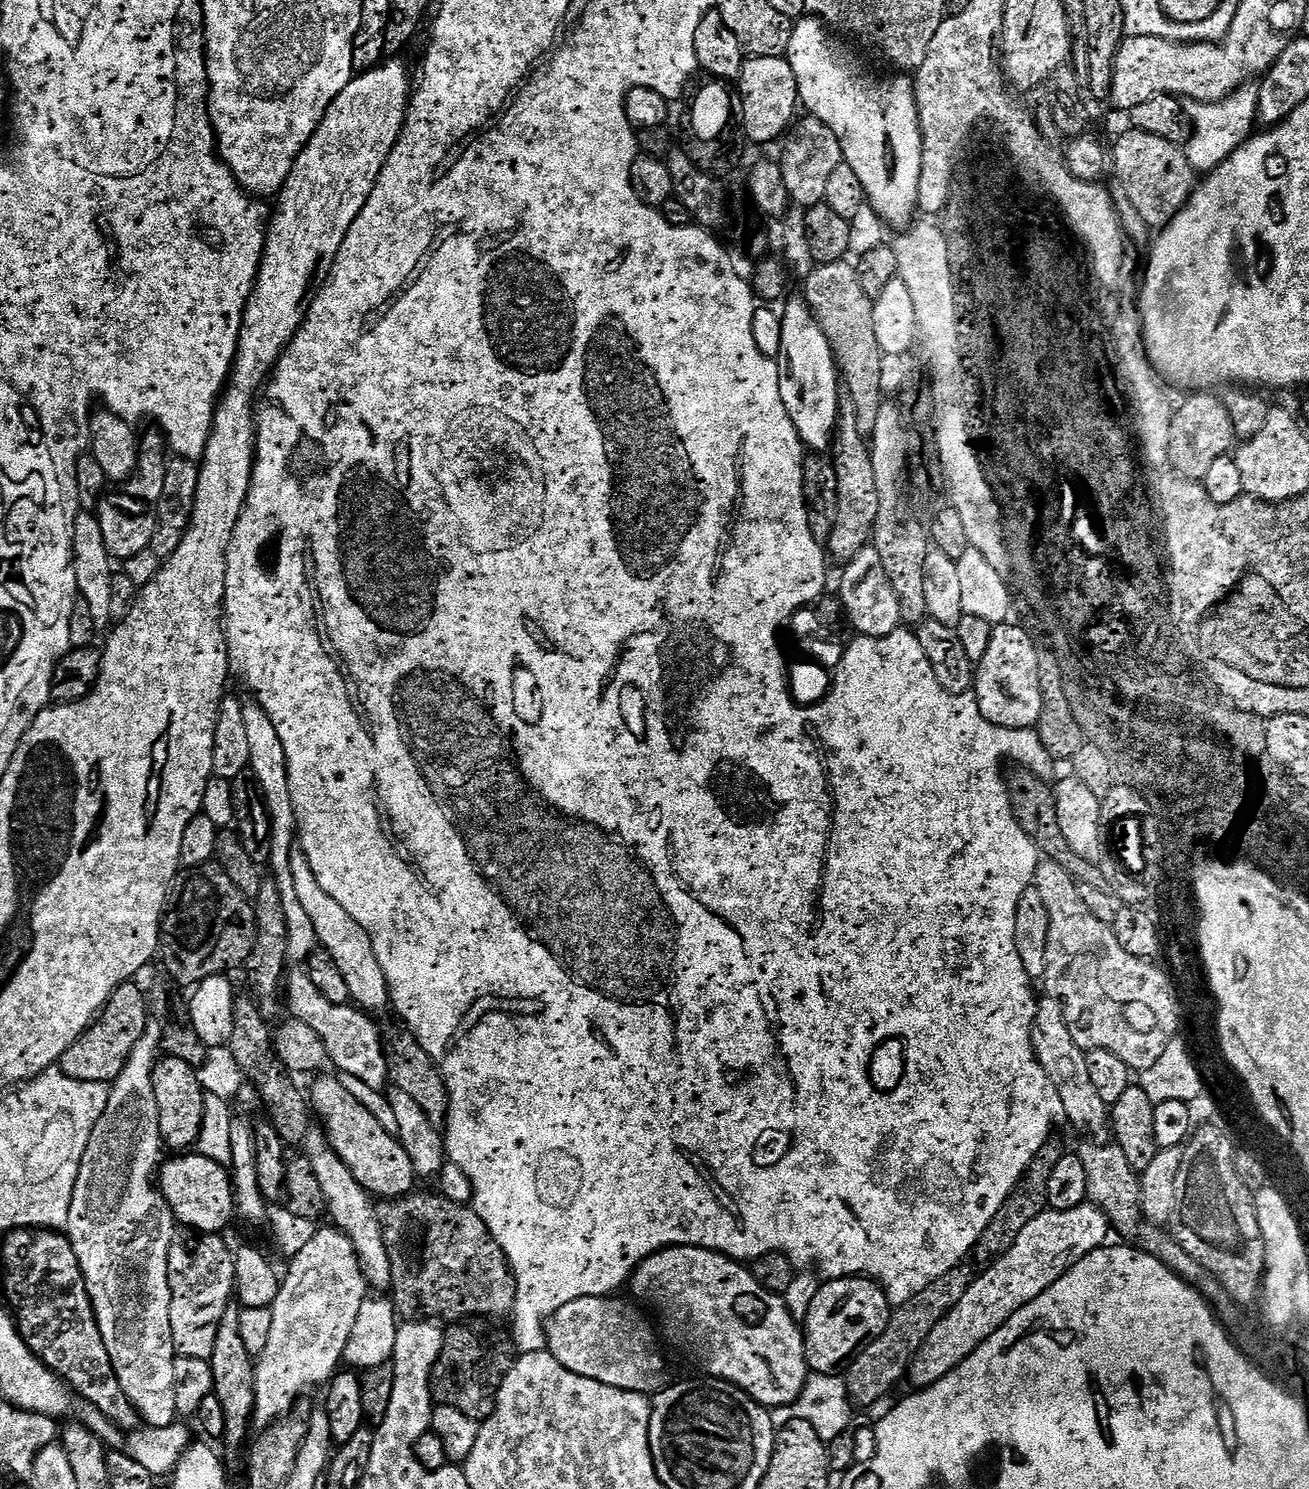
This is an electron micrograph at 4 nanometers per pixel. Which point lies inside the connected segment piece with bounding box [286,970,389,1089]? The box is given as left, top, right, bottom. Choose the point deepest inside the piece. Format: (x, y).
(352, 1042)

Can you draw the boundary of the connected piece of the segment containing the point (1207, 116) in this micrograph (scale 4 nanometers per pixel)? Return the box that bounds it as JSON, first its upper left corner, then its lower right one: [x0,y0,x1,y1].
[1186,82,1260,174]

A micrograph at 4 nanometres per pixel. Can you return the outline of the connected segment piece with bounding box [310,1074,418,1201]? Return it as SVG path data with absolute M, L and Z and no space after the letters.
M321 1075L317 1079L321 1080L312 1088L312 1096L310 1092L311 1111L320 1115L319 1123L328 1138L328 1144L338 1154L338 1158L346 1162L350 1174L358 1178L369 1196L385 1201L409 1195L415 1189L412 1187L418 1183L410 1154L406 1154L395 1135L385 1130L382 1122L378 1122L378 1118L374 1118L374 1114L370 1114L370 1110L366 1110L366 1106L362 1106L362 1102L358 1102L358 1098L354 1098L346 1086L342 1086L339 1078L328 1075Z

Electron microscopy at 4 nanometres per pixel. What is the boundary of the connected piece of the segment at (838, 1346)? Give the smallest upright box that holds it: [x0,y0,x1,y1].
[802,1276,889,1373]

